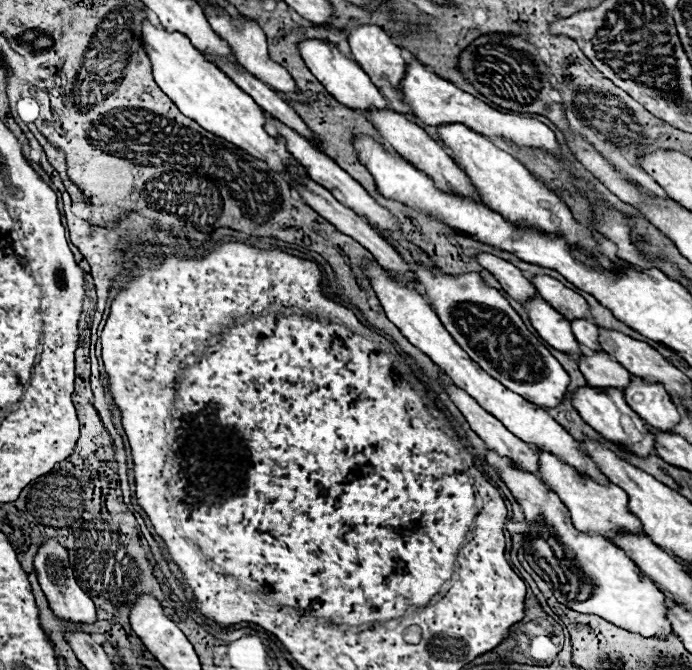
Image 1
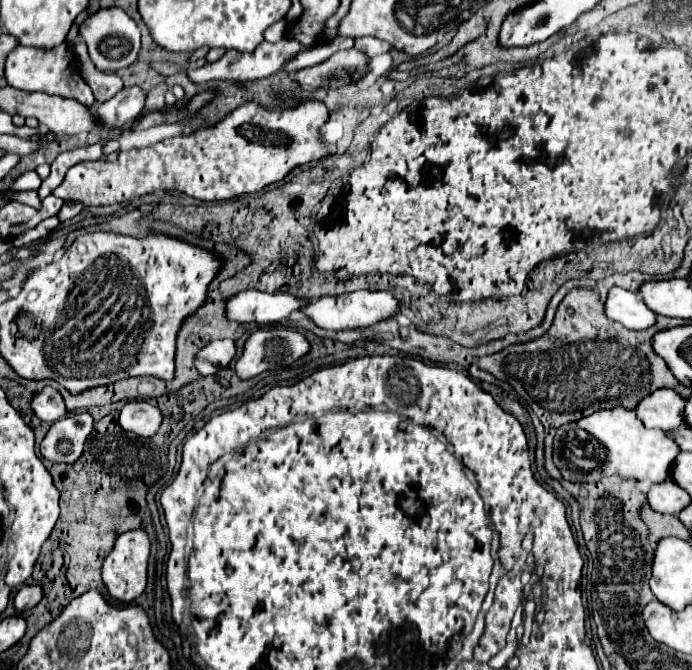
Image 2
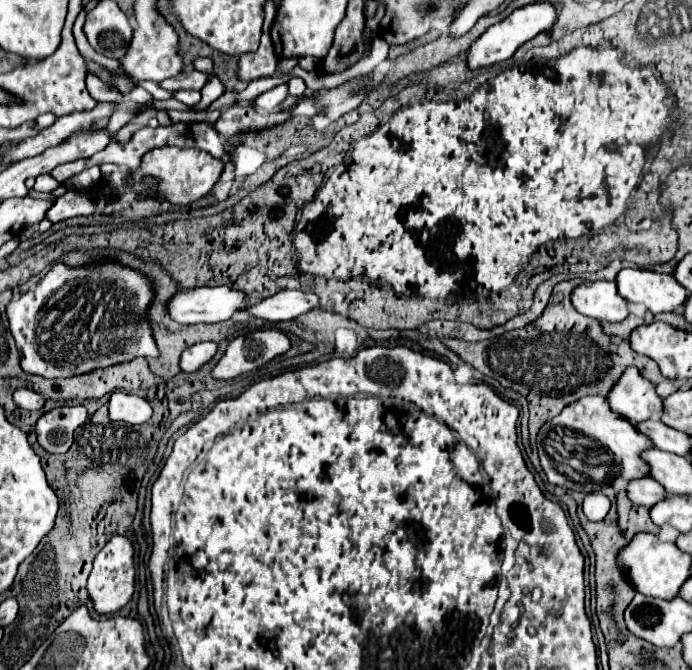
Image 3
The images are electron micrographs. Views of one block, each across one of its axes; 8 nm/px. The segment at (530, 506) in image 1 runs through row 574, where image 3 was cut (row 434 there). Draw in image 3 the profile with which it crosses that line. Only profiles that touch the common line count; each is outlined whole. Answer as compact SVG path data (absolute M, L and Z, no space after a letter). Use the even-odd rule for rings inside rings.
M586 396L566 406L562 414L546 422L538 434L538 456L540 456L542 470L548 476L548 482L556 486L564 486L568 490L580 490L580 492L598 492L604 486L612 484L616 478L630 482L648 476L648 464L644 464L642 460L642 452L648 448L654 448L654 444L648 440L648 436L638 432L634 424L630 424L616 412L612 414L602 412L602 396Z

